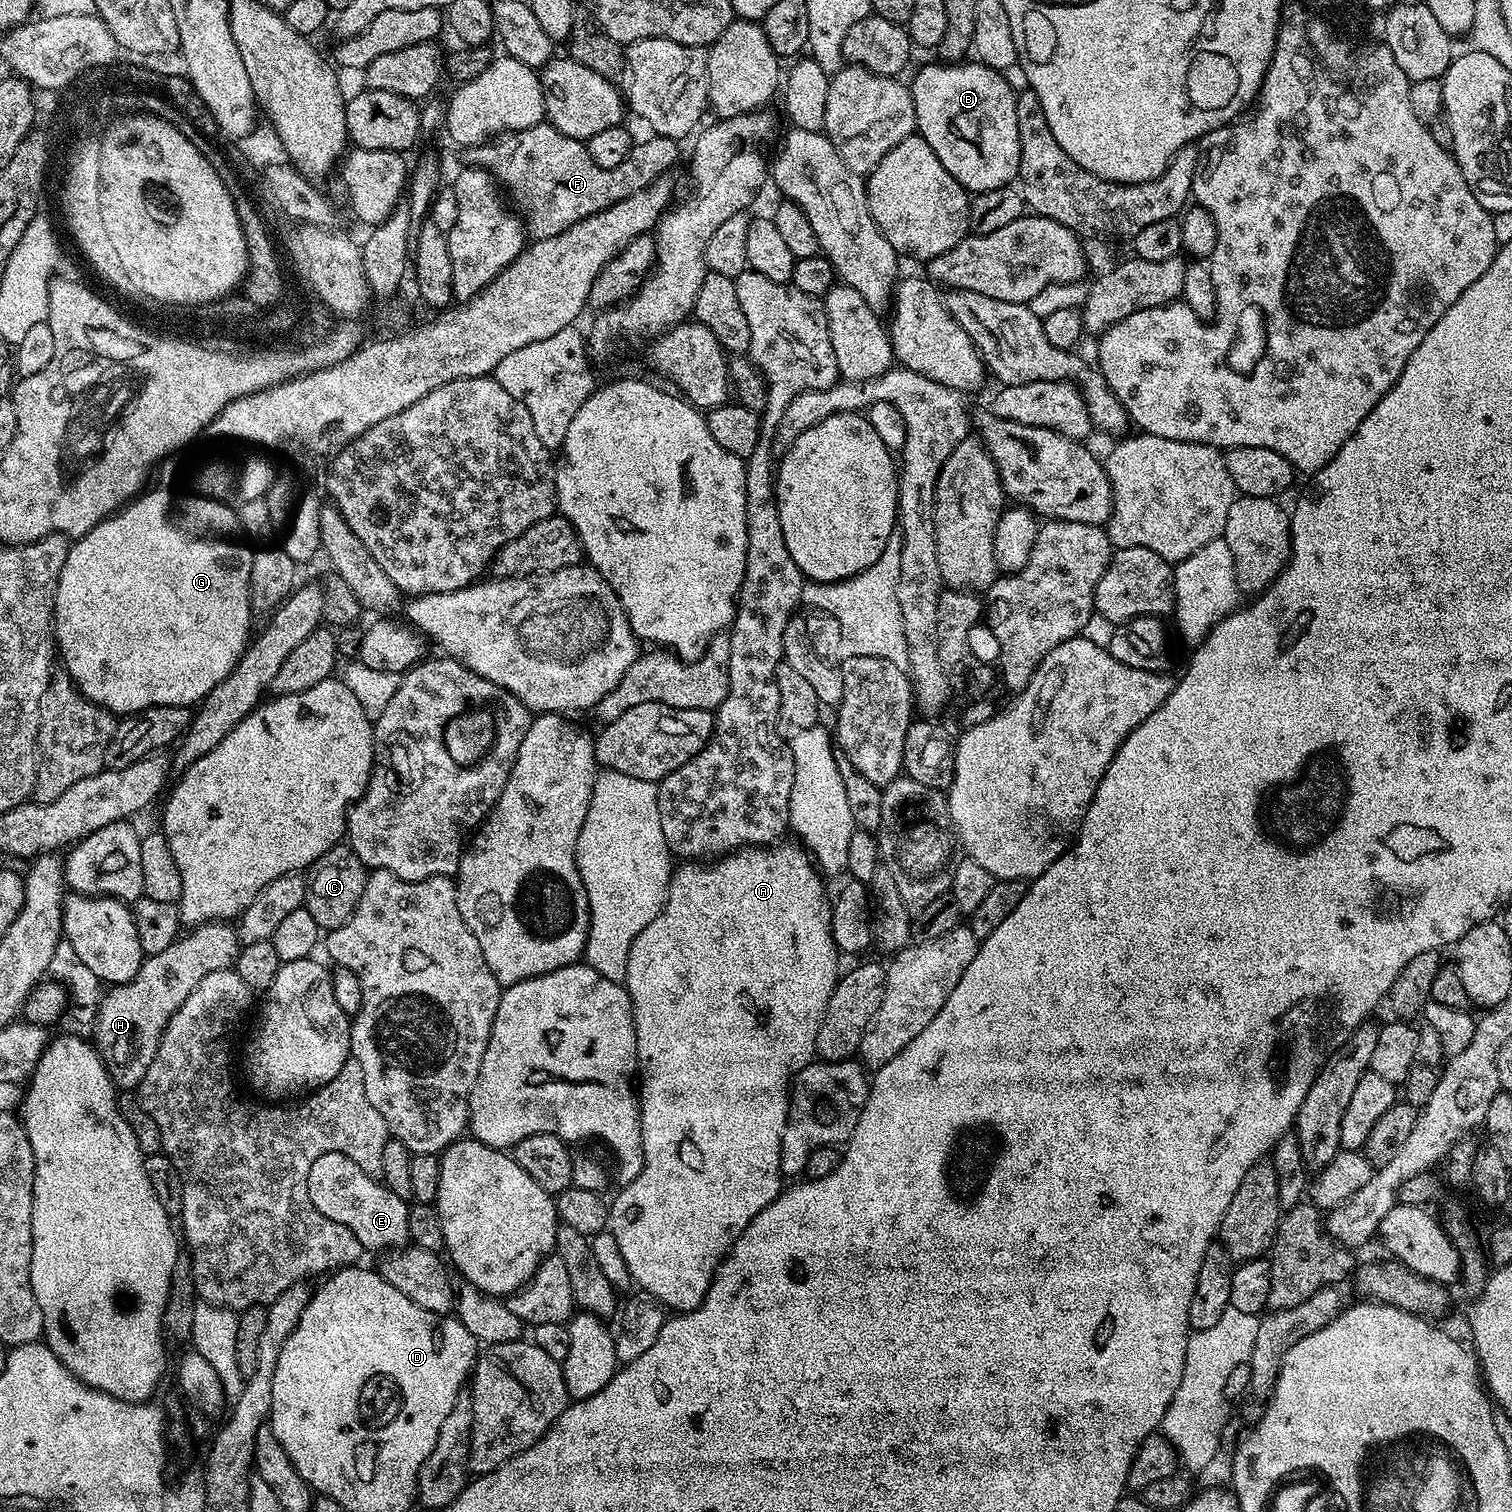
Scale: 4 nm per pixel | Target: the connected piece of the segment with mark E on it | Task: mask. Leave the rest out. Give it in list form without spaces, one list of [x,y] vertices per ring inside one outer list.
[[[331,1152],[314,1161],[308,1175],[308,1193],[310,1202],[314,1202],[314,1210],[349,1228],[365,1250],[399,1250],[409,1243],[409,1201],[394,1194],[394,1190],[386,1187],[377,1177],[365,1174],[362,1166],[346,1154]]]

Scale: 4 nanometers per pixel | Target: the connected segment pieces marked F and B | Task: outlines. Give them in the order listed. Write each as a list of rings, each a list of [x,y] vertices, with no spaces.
[[[541,122],[526,130],[505,132],[488,141],[487,144],[476,144],[463,153],[465,165],[486,170],[496,179],[497,185],[503,186],[512,196],[520,199],[519,215],[522,217],[524,231],[532,240],[554,238],[554,234],[562,234],[570,226],[582,222],[590,214],[606,210],[624,198],[638,194],[654,180],[659,180],[676,164],[680,156],[681,145],[668,136],[649,135],[649,140],[633,143],[626,162],[613,168],[603,168],[590,158],[585,141],[575,140],[562,134],[553,124]]]
[[[935,62],[924,64],[910,79],[912,101],[916,107],[916,132],[934,150],[938,162],[969,193],[1007,188],[1020,175],[1017,93],[1012,92],[1003,71],[979,62]]]

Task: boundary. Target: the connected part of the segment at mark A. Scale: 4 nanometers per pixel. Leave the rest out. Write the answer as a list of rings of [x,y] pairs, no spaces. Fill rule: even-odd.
[[[777,842],[767,846],[758,848],[739,848],[736,852],[729,852],[727,856],[713,859],[711,862],[684,862],[679,865],[672,873],[672,881],[668,883],[668,897],[664,903],[664,908],[658,914],[658,918],[654,918],[654,922],[650,922],[650,926],[646,926],[646,930],[642,930],[642,934],[638,934],[638,938],[634,938],[634,942],[630,946],[630,962],[626,962],[626,978],[623,983],[628,989],[628,997],[632,1000],[632,1017],[636,1023],[636,1059],[638,1061],[638,1103],[640,1105],[640,1129],[642,1130],[642,1150],[644,1151],[644,1165],[642,1166],[642,1174],[638,1174],[638,1178],[634,1178],[634,1182],[624,1184],[621,1192],[616,1197],[611,1198],[610,1207],[608,1209],[607,1231],[612,1232],[612,1240],[616,1243],[616,1248],[620,1251],[620,1256],[624,1259],[624,1264],[628,1267],[628,1272],[632,1275],[632,1280],[637,1284],[641,1293],[650,1295],[659,1300],[665,1309],[671,1310],[673,1313],[693,1312],[700,1303],[706,1298],[708,1287],[711,1286],[716,1271],[720,1269],[720,1264],[725,1256],[728,1255],[734,1242],[742,1234],[742,1230],[746,1230],[746,1226],[758,1214],[762,1214],[762,1210],[766,1210],[766,1206],[770,1206],[770,1202],[774,1202],[774,1198],[778,1198],[782,1191],[782,1173],[780,1170],[780,1143],[782,1142],[782,1134],[784,1127],[788,1121],[788,1097],[793,1079],[796,1073],[801,1072],[806,1065],[813,1063],[816,1056],[816,1035],[820,1029],[820,1023],[824,1017],[826,1006],[830,1002],[832,992],[836,988],[836,981],[842,975],[842,967],[840,968],[840,960],[838,957],[838,949],[835,940],[832,937],[832,905],[830,896],[824,893],[825,877],[818,871],[813,859],[808,855],[807,848],[799,843],[784,844],[785,842]]]

